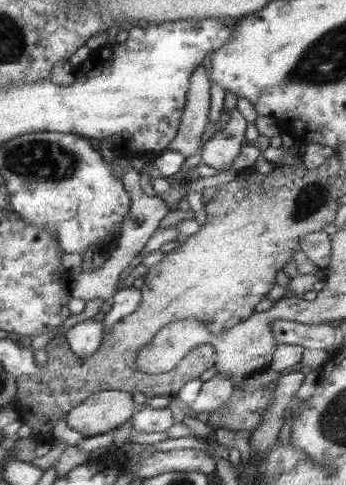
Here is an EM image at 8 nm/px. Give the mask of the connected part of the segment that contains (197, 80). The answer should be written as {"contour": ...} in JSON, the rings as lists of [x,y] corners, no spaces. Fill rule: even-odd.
{"contour":[[[202,63],[192,71],[191,82],[188,83],[187,102],[180,117],[179,130],[166,151],[174,151],[186,157],[198,154],[202,150],[200,136],[208,121],[210,95],[208,93],[209,78]]]}

